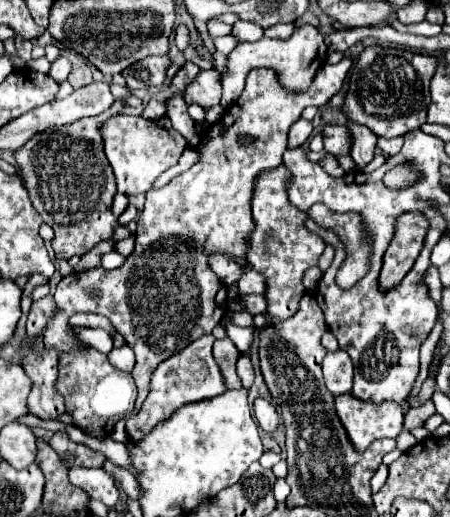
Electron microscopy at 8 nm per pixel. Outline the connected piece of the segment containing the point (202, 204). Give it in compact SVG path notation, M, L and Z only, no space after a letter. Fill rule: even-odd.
M343 58L337 64L325 64L321 70L317 70L309 90L295 92L285 90L281 86L275 70L257 68L249 74L247 86L239 100L227 108L223 120L205 132L205 138L197 146L201 152L201 162L195 164L191 170L179 174L163 188L151 188L147 192L145 208L141 216L137 218L137 230L135 230L135 250L125 260L121 268L115 270L103 270L93 268L85 272L75 272L67 278L63 278L55 292L55 304L59 308L55 322L49 324L45 332L45 344L57 346L57 350L69 350L73 346L85 346L79 344L75 338L71 338L69 332L69 316L75 312L93 312L103 314L111 320L117 332L123 334L127 344L137 354L137 366L141 370L131 372L135 378L135 384L139 388L137 404L129 416L137 414L141 410L141 404L145 402L149 394L151 374L153 370L167 360L169 356L181 352L185 346L189 346L199 336L211 334L211 330L221 322L221 318L227 312L227 288L221 284L217 274L209 268L209 256L213 253L232 253L233 256L245 258L249 250L249 234L255 230L253 226L253 214L251 214L251 196L253 196L253 184L259 178L263 170L273 170L283 164L283 152L287 150L287 132L293 122L299 120L303 108L307 106L319 106L323 108L331 96L341 88L341 82L345 74L351 68L351 60ZM239 136L251 136L251 142L239 142Z

